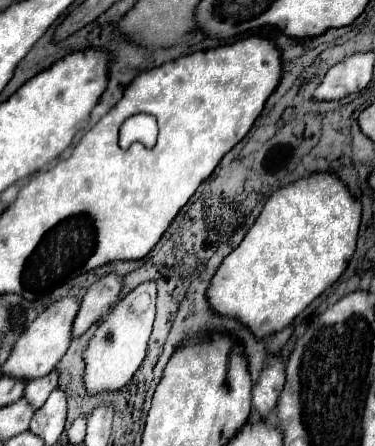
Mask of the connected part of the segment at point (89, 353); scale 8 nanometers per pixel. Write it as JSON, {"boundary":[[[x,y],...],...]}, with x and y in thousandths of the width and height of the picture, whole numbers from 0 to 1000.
{"boundary":[[[408,632],[371,637],[333,668],[291,695],[285,709],[264,722],[248,758],[227,780],[227,874],[237,888],[269,888],[291,879],[328,874],[392,794],[392,762],[413,717],[413,659],[419,646]]]}

